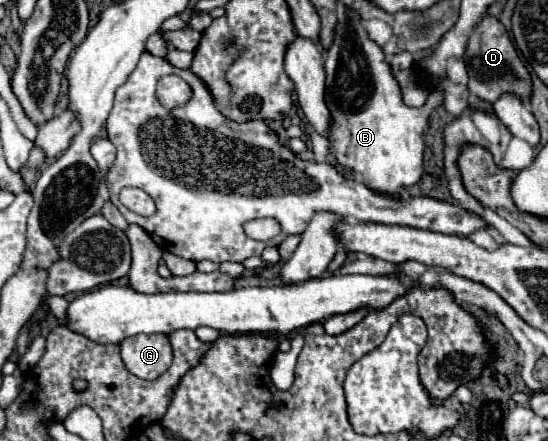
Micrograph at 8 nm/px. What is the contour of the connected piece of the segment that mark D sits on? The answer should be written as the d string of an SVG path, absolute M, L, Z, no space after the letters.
M482 17L482 21L474 27L474 31L468 39L464 61L466 61L468 77L470 77L468 89L470 89L470 93L478 95L482 101L494 103L496 97L500 97L500 93L516 93L516 97L520 97L520 101L524 101L532 95L530 73L524 67L524 63L520 61L506 27L496 17Z

